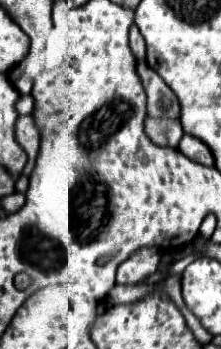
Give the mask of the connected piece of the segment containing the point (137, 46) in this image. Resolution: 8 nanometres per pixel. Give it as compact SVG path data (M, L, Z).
M136 25L130 27L130 49L132 49L132 53L134 53L134 57L138 61L146 59L146 45L144 45L144 39L142 39L142 35L140 35Z

